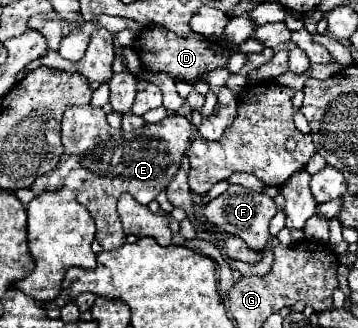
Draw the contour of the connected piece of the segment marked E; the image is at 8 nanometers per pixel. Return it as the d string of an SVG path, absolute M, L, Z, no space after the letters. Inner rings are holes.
M69 106L61 122L63 154L59 164L37 178L31 192L37 196L55 186L67 186L75 198L89 210L95 220L95 238L103 250L115 250L123 246L125 232L117 214L117 198L123 192L135 196L137 202L149 204L161 190L167 188L171 178L177 174L181 160L193 140L193 124L185 116L167 116L157 124L147 124L133 132L113 130L107 122L103 108Z

